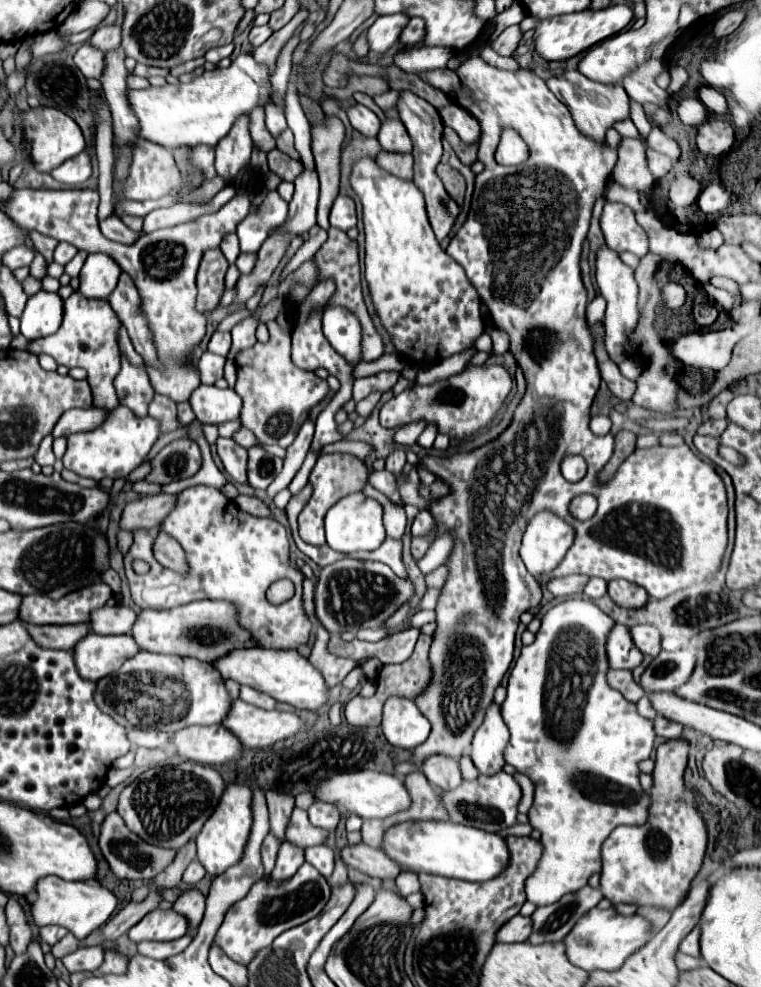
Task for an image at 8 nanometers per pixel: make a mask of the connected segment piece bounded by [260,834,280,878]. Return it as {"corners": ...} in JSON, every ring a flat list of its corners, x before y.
{"corners":[[268,834,268,836,264,838,264,842,262,842,262,850,260,850,260,854,262,854,262,864,264,864,264,878,270,876,272,868,274,868,278,848,280,848,280,844,274,840,274,836]]}

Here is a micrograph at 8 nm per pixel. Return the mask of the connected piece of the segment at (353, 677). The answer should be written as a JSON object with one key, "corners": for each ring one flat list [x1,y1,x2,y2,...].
{"corners":[[357,667,354,668,343,680,342,686,349,689,353,690,355,689,362,680,362,668]]}

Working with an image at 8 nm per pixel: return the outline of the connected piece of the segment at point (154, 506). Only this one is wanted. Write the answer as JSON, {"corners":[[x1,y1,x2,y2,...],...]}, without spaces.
{"corners":[[160,494,160,496,144,496,142,500,130,502,124,508,120,528,134,530,134,528,158,528,166,520,166,516,176,506,176,496]]}

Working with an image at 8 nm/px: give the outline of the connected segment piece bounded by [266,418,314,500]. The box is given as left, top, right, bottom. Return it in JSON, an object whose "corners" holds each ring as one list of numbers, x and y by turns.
{"corners":[[306,420,296,436,296,440,292,442,292,446,288,446,288,454,286,454,286,460,284,460,284,468,282,472,276,476,276,480,268,486,266,490,266,496,272,500,280,490,288,488,288,484,292,482,294,474,298,472,298,468,302,466,308,450,310,450,310,442,312,442,312,436,314,436,314,420]]}

